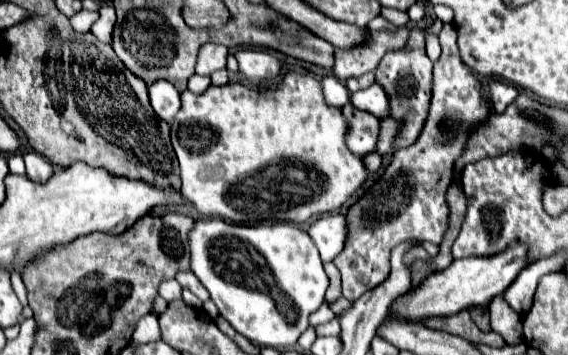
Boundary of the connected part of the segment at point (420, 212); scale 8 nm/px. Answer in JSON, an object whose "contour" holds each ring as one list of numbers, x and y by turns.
{"contour":[[443,25,439,41,443,53,433,69,433,101,421,137,415,145,399,149,383,177,349,209,349,241,343,253,333,259,343,277,343,297,349,301,359,299,389,277,389,257,395,245,407,239,441,243,449,221,445,191,451,185,453,163,463,151,469,129,491,115,477,77,459,57,455,27]]}

